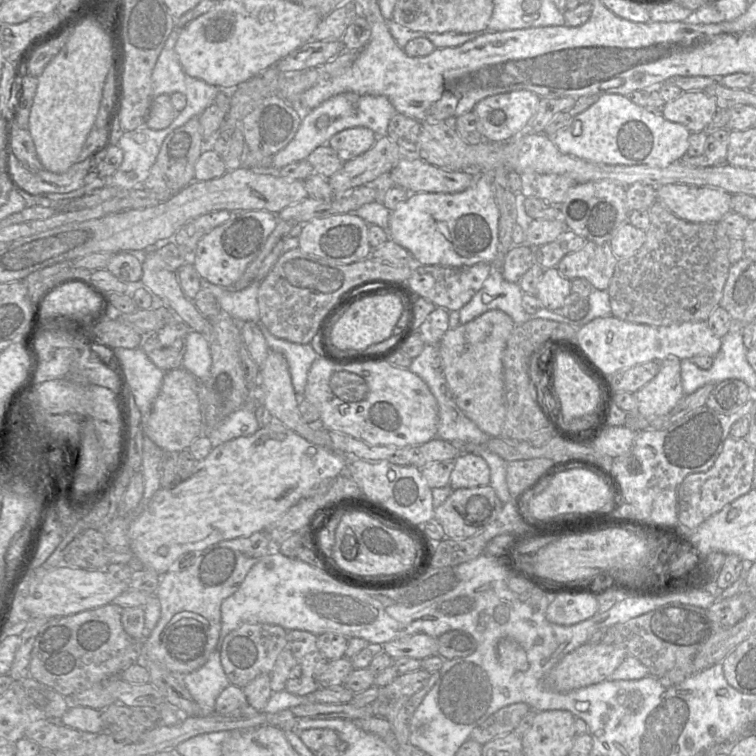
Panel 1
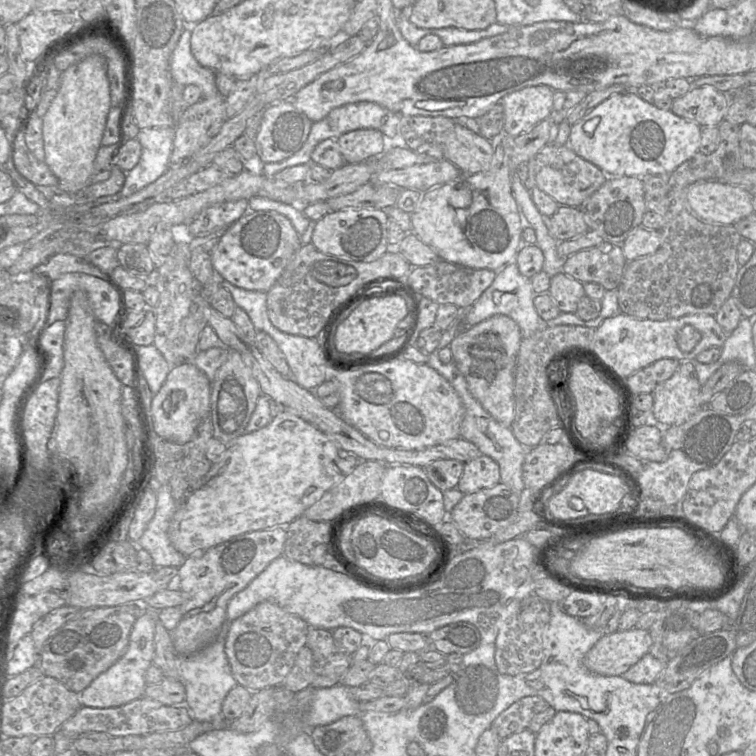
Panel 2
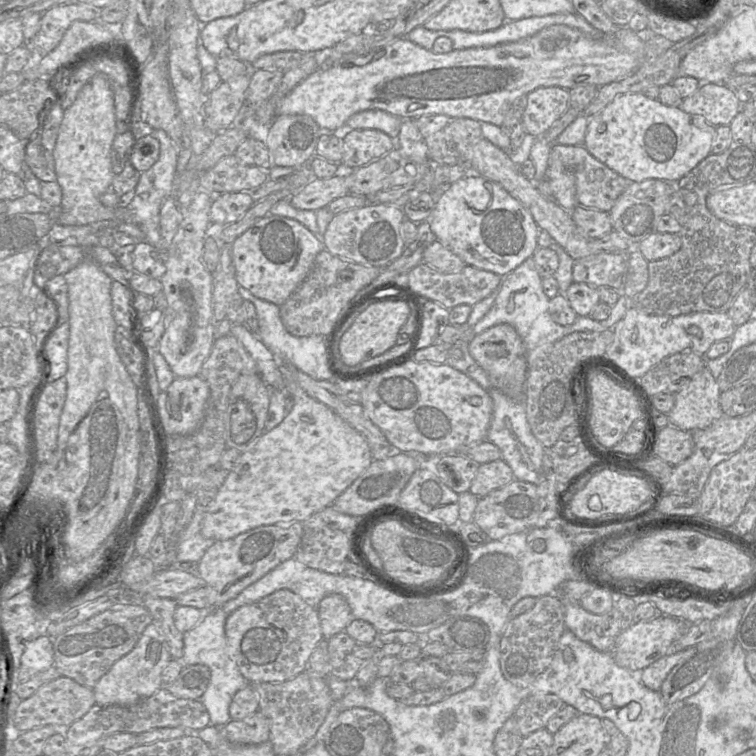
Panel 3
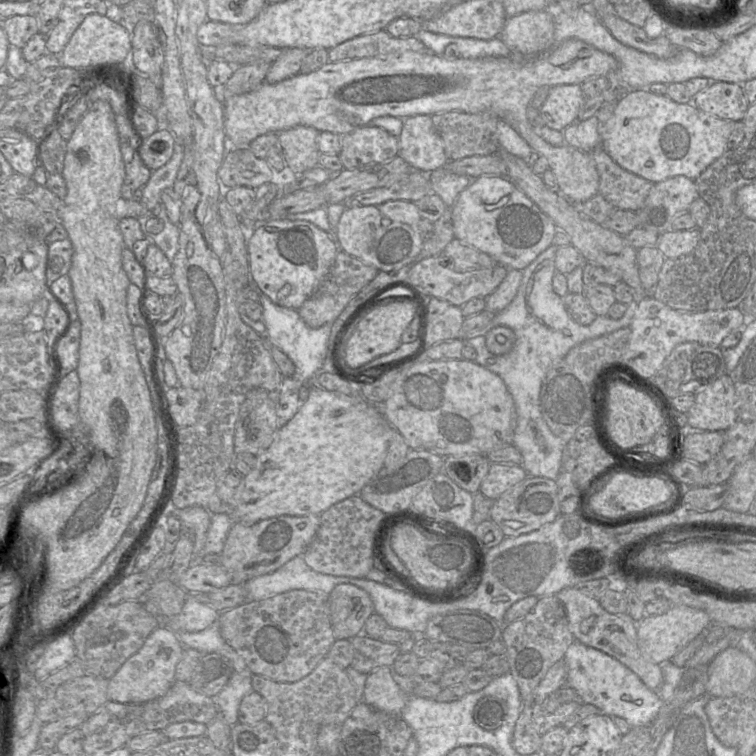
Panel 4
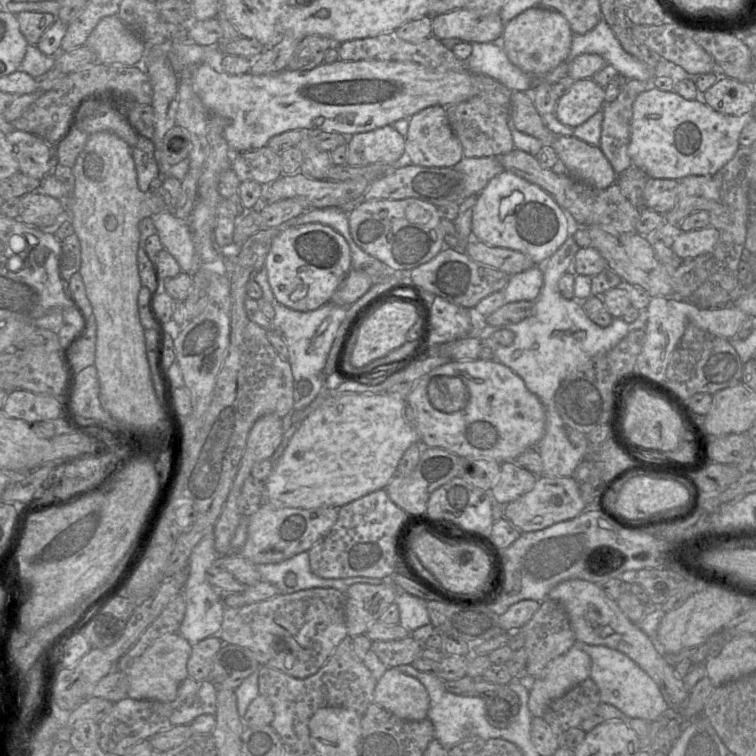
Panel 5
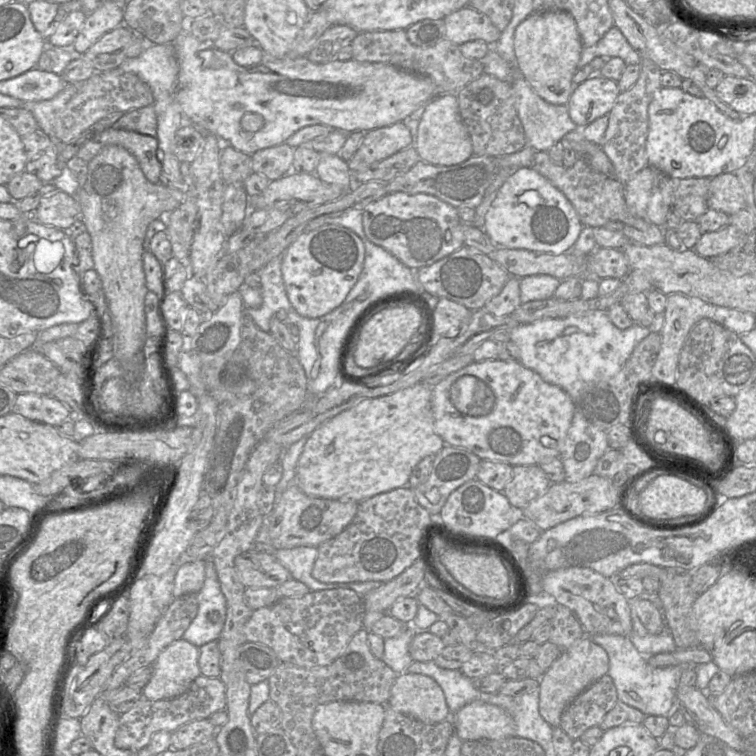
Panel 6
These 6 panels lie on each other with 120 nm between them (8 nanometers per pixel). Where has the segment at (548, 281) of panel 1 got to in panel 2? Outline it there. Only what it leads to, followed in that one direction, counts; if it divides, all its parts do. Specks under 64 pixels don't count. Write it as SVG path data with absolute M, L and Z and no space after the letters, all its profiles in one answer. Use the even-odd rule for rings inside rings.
M560 272L551 277L549 295L561 312L575 313L579 300L585 296L583 283Z

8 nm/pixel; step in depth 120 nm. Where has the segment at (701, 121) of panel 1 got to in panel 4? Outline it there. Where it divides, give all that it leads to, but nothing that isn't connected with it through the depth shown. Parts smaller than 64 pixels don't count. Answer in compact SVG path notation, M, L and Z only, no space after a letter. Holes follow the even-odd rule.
M715 81L693 96L695 107L720 119L742 121L750 105L742 84Z

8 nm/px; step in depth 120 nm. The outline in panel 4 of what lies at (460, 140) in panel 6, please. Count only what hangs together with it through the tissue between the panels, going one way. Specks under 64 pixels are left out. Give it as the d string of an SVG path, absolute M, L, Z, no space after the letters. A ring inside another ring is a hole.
M430 115L406 118L398 140L398 155L417 170L438 170L449 161Z

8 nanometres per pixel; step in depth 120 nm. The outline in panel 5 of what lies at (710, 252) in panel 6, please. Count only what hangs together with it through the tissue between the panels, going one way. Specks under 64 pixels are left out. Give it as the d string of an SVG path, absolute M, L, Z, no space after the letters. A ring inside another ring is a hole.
M711 226L681 232L670 246L676 256L682 260L695 258L709 252L717 242L719 232Z

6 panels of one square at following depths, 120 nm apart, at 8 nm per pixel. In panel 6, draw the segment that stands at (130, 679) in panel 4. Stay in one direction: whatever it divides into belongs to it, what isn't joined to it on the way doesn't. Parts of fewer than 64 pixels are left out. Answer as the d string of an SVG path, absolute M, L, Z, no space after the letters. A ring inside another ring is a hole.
M181 638L169 644L156 658L149 682L142 696L149 700L165 700L185 693L201 675L199 647Z

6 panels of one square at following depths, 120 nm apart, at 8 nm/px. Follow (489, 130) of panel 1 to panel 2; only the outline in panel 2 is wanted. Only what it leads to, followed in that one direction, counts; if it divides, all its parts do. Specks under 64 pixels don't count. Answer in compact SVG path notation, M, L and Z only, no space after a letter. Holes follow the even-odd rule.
M537 85L505 95L499 102L504 109L503 131L516 137L548 118L554 92L549 86Z

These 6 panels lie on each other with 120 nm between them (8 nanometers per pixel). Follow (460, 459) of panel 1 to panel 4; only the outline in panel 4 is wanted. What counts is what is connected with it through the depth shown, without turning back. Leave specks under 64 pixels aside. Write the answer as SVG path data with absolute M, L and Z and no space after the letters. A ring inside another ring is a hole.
M491 463L479 491L487 498L496 500L527 477L528 475L522 466Z

